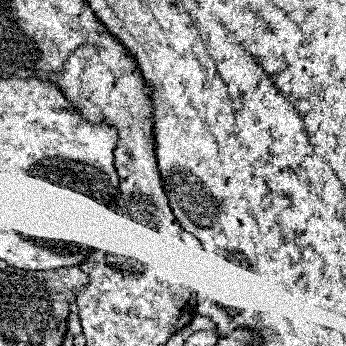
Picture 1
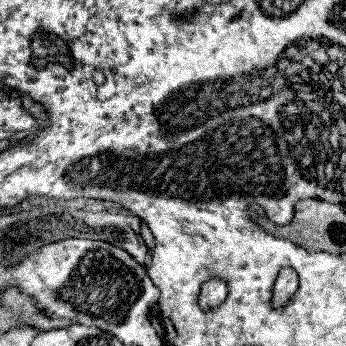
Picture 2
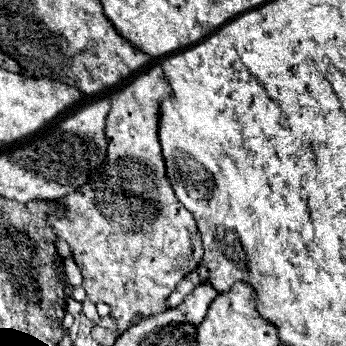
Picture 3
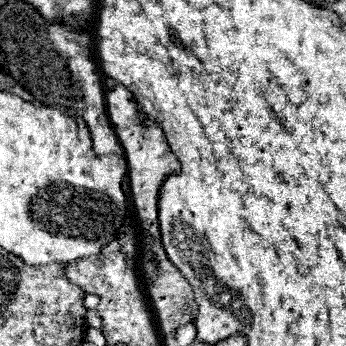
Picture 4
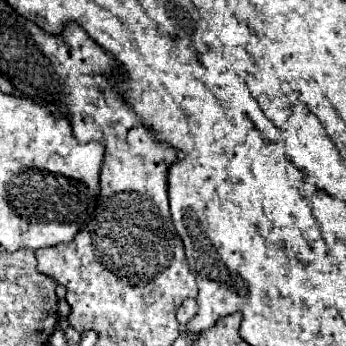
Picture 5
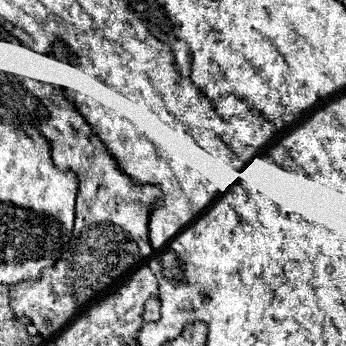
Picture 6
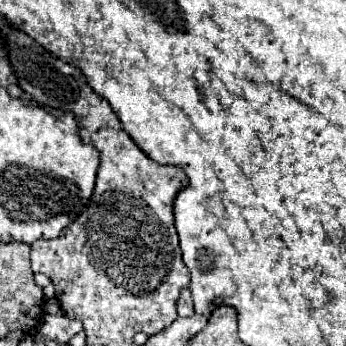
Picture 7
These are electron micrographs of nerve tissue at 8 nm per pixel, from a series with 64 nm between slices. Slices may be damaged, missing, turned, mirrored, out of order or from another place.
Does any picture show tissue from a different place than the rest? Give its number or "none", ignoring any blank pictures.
2

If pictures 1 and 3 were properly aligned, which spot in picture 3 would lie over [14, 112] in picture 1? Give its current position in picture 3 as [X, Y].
[33, 109]

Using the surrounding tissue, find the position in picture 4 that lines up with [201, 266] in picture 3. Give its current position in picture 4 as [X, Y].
[198, 319]

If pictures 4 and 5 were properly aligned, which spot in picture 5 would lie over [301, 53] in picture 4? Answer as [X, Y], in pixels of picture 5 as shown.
[298, 29]

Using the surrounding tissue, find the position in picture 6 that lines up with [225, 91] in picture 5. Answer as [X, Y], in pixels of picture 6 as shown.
[202, 94]

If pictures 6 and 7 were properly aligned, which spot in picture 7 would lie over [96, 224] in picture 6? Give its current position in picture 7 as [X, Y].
[119, 191]

